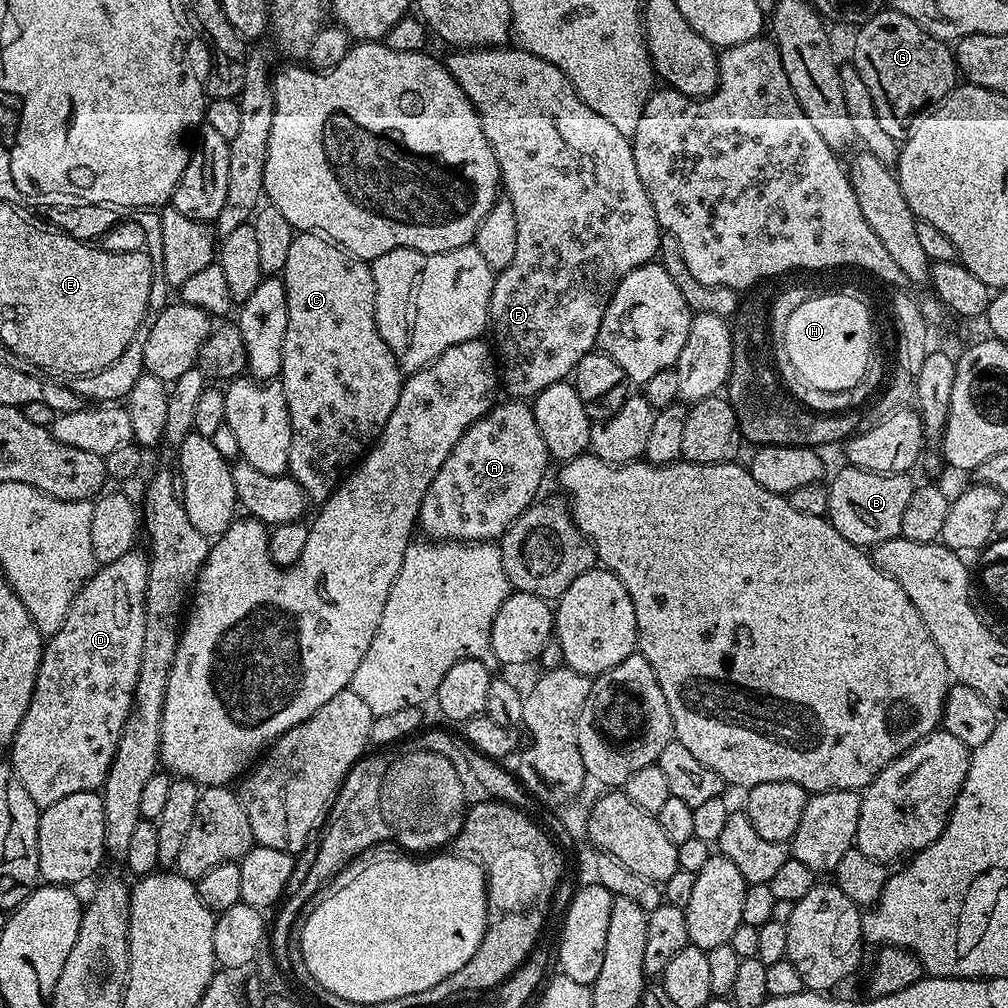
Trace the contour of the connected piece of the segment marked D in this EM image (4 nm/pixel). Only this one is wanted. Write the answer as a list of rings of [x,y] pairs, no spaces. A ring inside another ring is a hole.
[[[133,550],[122,554],[122,558],[114,558],[114,562],[99,565],[80,587],[62,626],[47,637],[42,662],[36,671],[32,701],[10,745],[11,766],[22,786],[26,786],[26,794],[42,810],[69,794],[94,792],[104,787],[124,724],[132,715],[136,683],[144,661],[147,581],[148,557],[143,551]]]

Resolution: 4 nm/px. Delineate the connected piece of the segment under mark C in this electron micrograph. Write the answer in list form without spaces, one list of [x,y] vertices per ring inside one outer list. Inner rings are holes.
[[[300,232],[293,235],[290,242],[290,254],[286,257],[286,266],[282,273],[282,279],[286,286],[286,338],[282,346],[282,366],[279,379],[284,386],[286,394],[286,406],[290,414],[290,426],[292,427],[292,441],[290,442],[290,462],[288,472],[293,480],[302,486],[305,497],[309,501],[323,502],[336,490],[337,484],[344,479],[346,473],[367,453],[380,438],[380,431],[386,426],[390,414],[398,406],[400,386],[402,383],[402,369],[400,363],[394,358],[390,346],[382,338],[382,334],[376,325],[376,287],[372,277],[371,267],[365,261],[358,259],[351,252],[344,251],[338,244],[333,244],[327,236],[321,236],[315,232]]]

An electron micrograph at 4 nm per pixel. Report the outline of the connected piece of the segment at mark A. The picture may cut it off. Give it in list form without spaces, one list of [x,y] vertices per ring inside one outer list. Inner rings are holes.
[[[508,398],[503,402],[497,403],[489,410],[487,416],[483,416],[481,420],[475,422],[466,429],[462,434],[462,438],[458,438],[458,442],[454,446],[454,450],[450,454],[450,458],[446,458],[446,462],[442,462],[442,470],[438,470],[438,474],[434,474],[434,482],[430,482],[430,486],[426,490],[426,494],[422,498],[420,506],[420,519],[418,521],[419,531],[424,531],[429,541],[432,542],[496,542],[504,535],[505,530],[518,519],[525,510],[537,499],[536,491],[540,488],[540,483],[544,480],[544,475],[548,472],[548,464],[550,465],[550,457],[546,450],[546,442],[542,442],[542,434],[538,430],[538,422],[534,422],[534,414],[532,413],[531,403],[525,402],[520,398]]]

